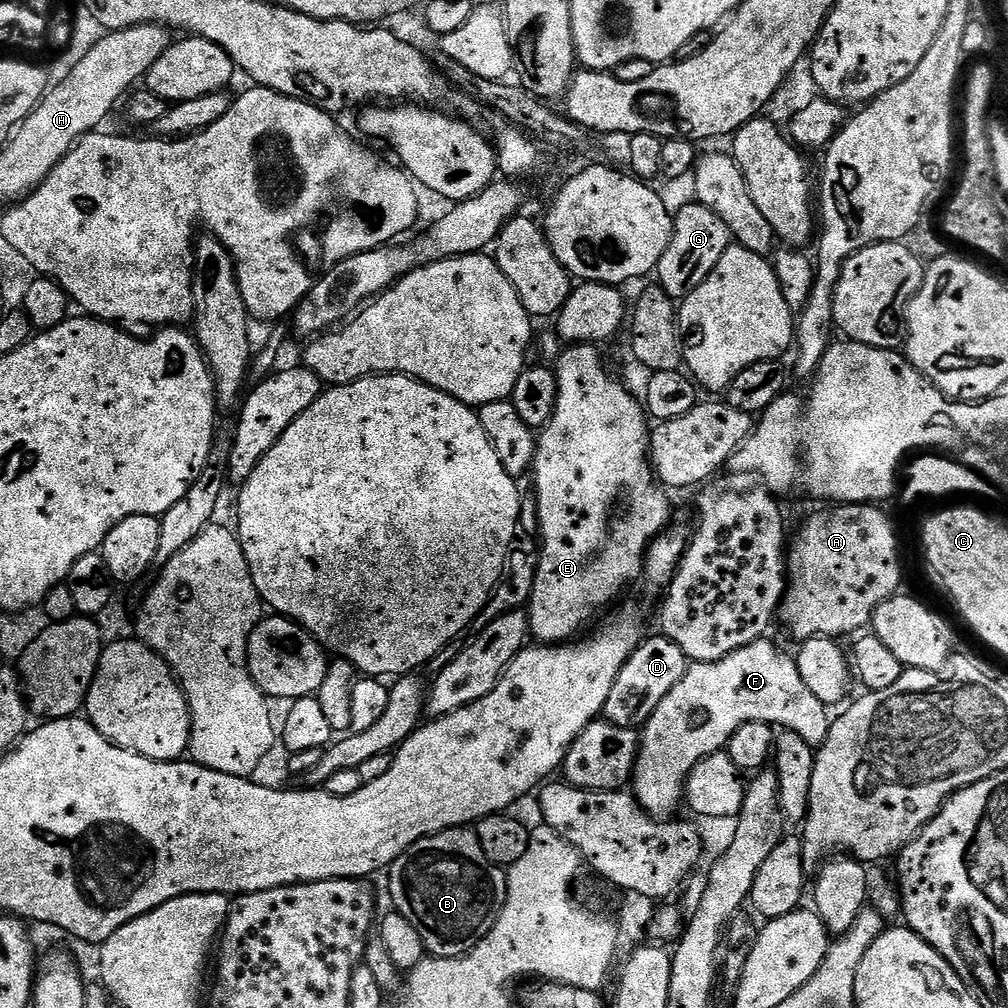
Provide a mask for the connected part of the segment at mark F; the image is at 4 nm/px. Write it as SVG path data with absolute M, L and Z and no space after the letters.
M771 639L755 640L750 646L732 651L714 663L691 663L682 680L674 686L640 732L640 748L636 755L632 792L647 814L656 819L669 819L676 814L686 794L687 778L704 757L725 749L730 738L744 724L762 722L797 733L813 748L820 747L828 733L829 709L811 693L802 681L795 659L780 652Z

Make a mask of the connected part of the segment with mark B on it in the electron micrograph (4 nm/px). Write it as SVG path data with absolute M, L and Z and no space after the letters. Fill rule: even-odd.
M449 828L447 832L436 832L410 846L387 869L388 892L392 895L391 907L407 918L422 934L425 949L433 957L465 956L480 944L486 934L496 924L500 910L504 907L504 898L508 890L505 873L497 865L491 864L482 854L475 831L463 828Z

